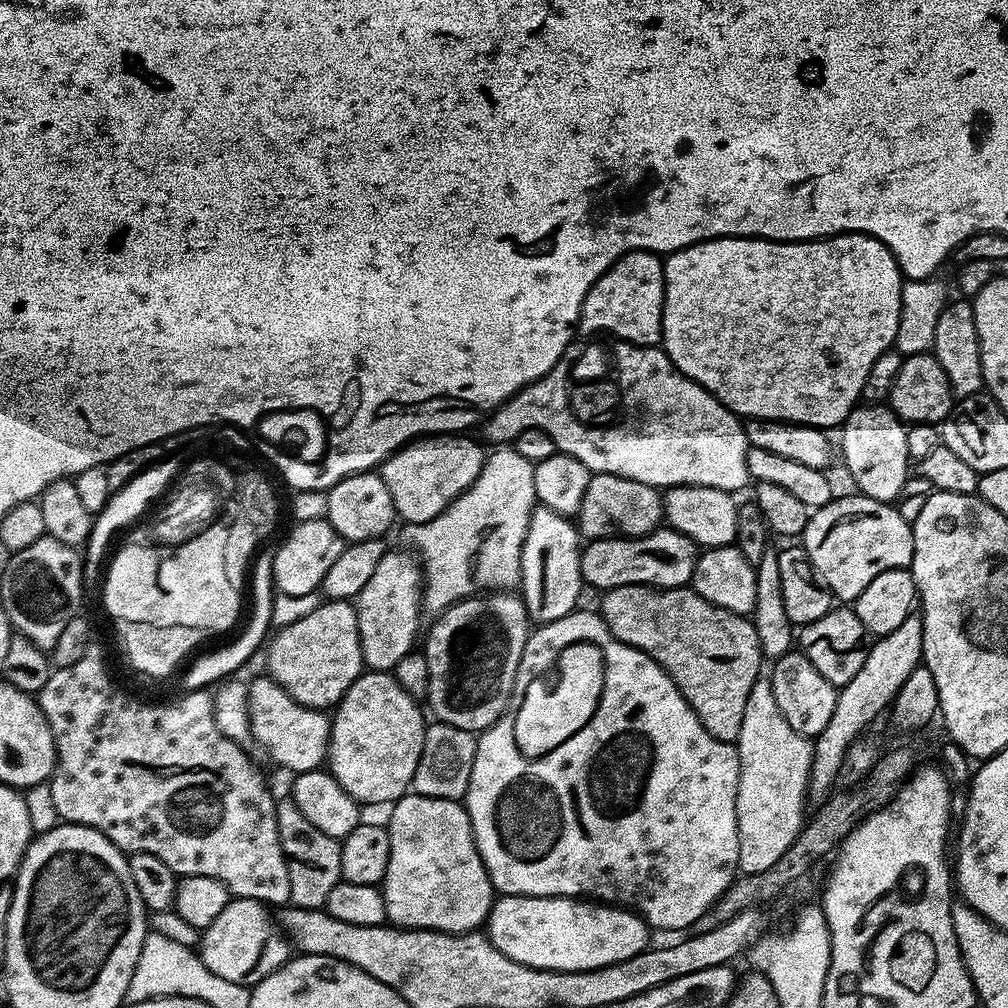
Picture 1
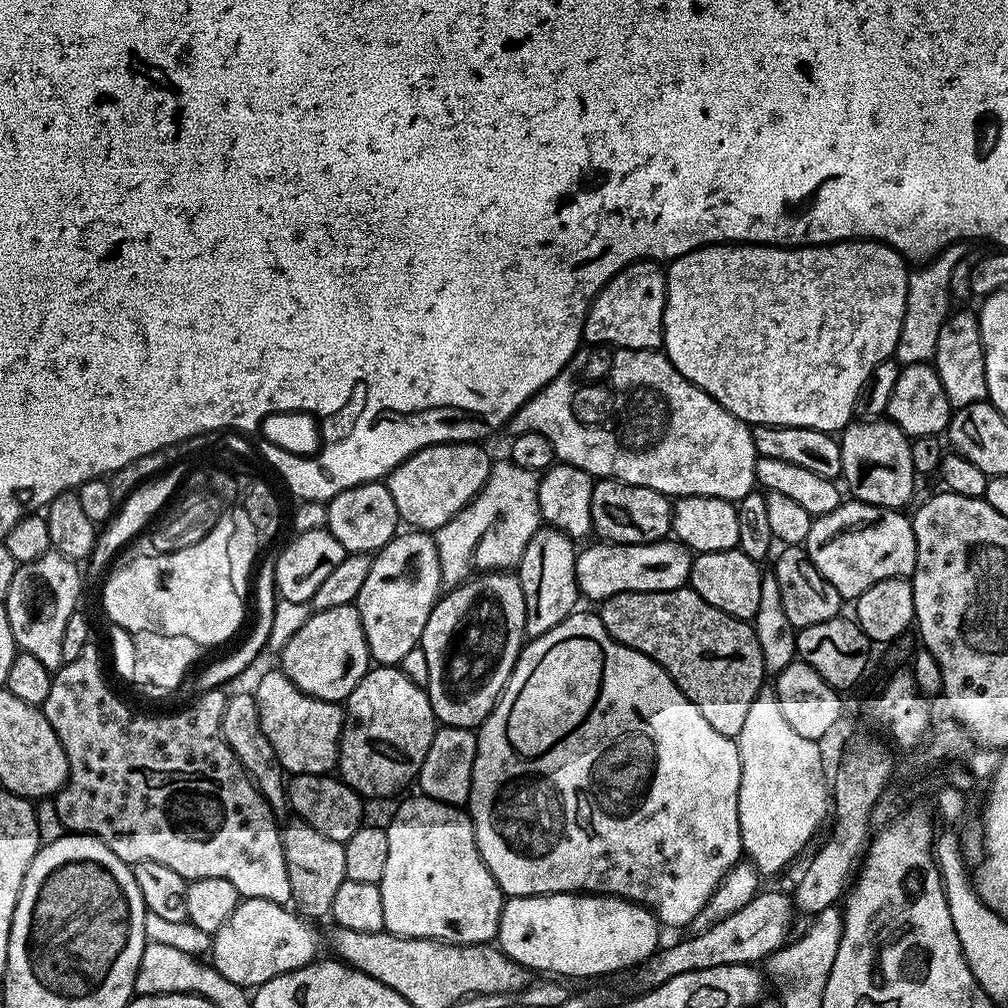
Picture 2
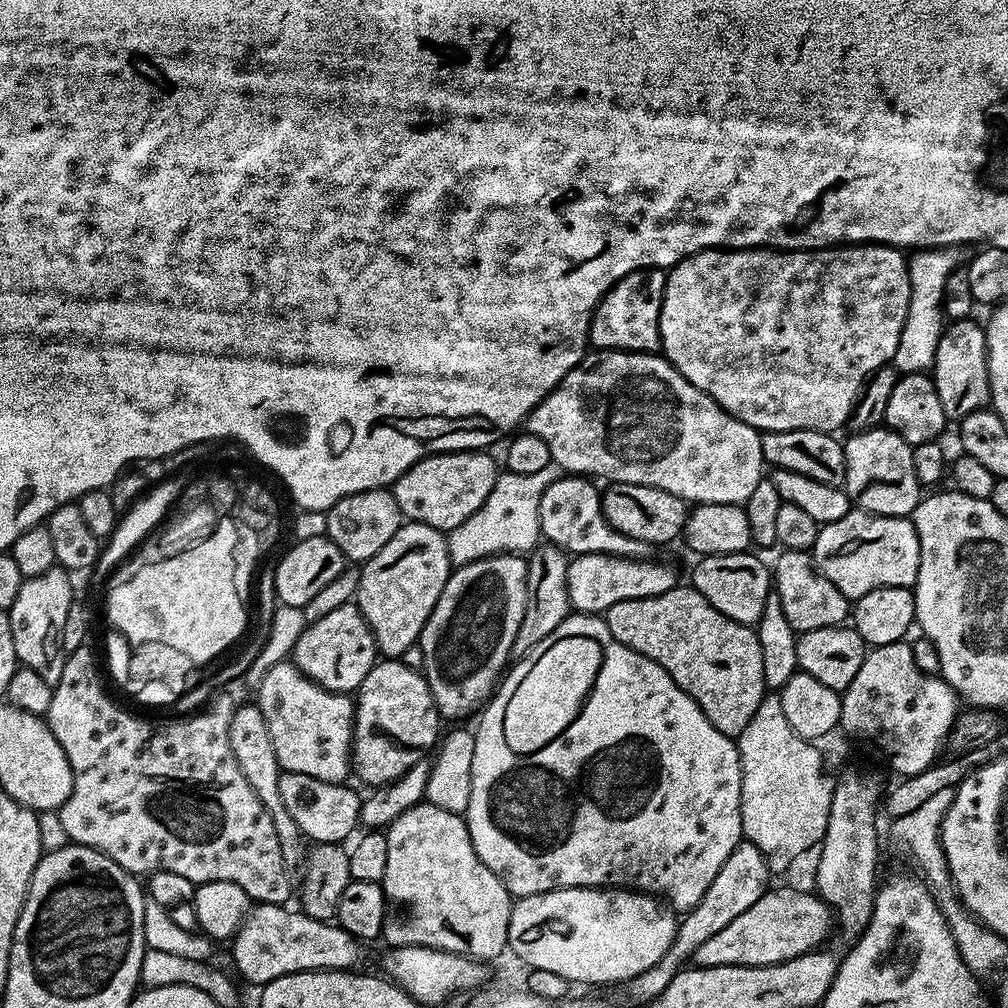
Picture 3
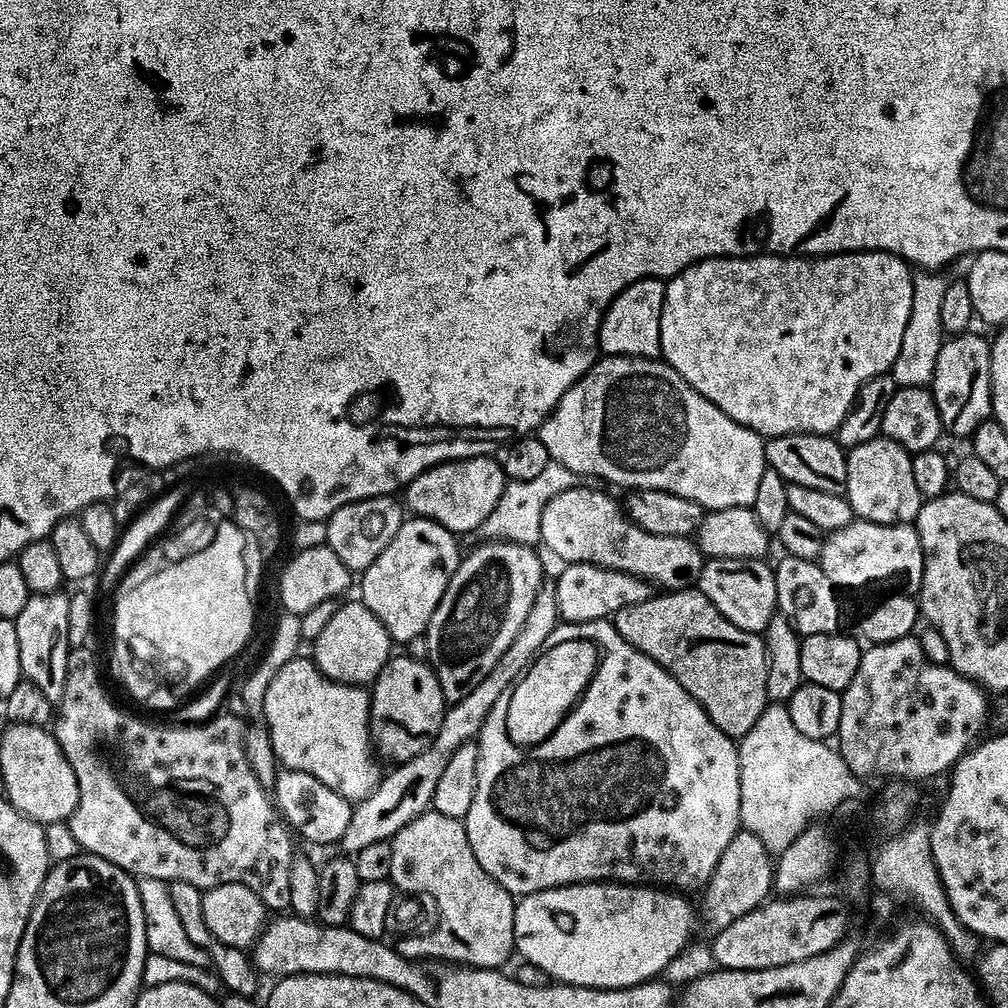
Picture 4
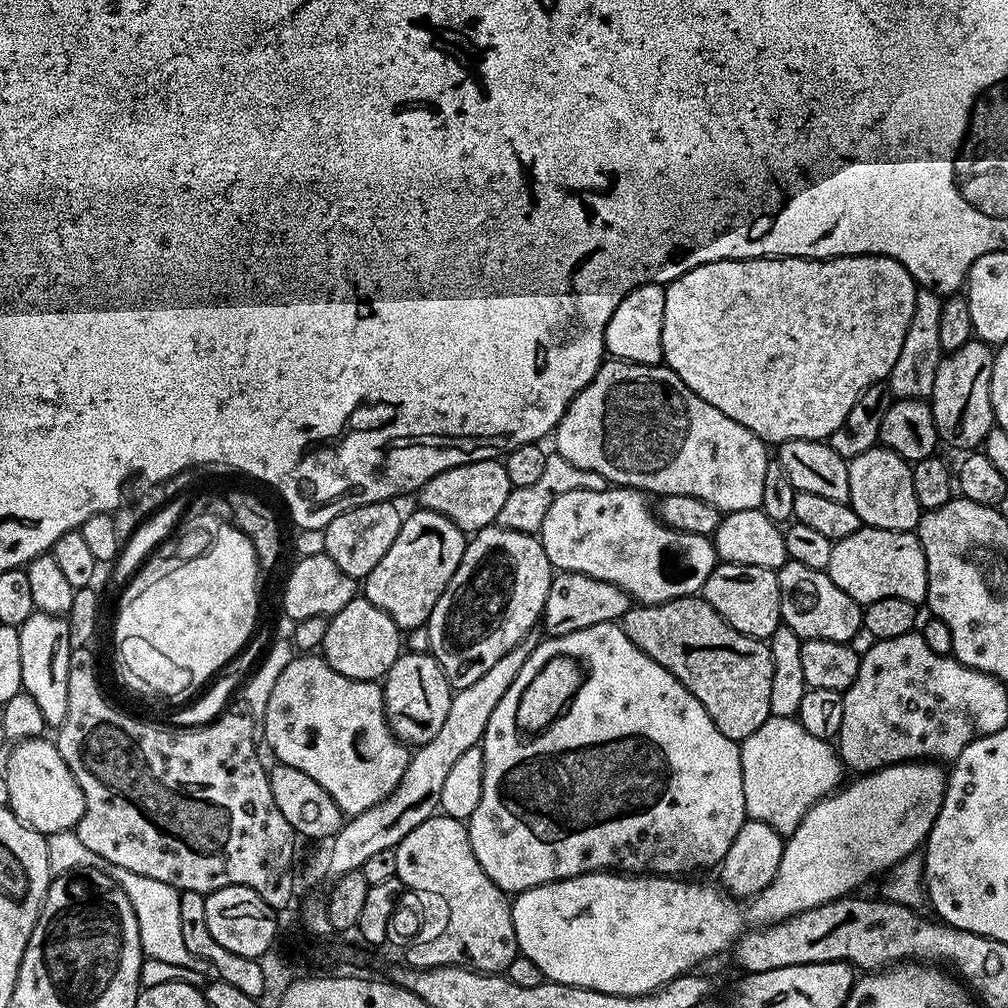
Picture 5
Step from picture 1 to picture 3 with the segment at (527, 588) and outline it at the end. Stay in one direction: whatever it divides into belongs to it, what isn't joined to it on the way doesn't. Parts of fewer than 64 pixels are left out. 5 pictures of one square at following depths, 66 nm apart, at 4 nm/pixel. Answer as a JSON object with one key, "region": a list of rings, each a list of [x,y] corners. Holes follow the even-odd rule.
{"region":[[[544,542],[532,549],[527,561],[528,608],[524,611],[522,626],[518,626],[518,634],[512,647],[512,656],[516,658],[534,650],[534,646],[538,646],[538,642],[542,642],[546,634],[554,634],[554,630],[558,630],[561,622],[570,615],[568,587],[566,586],[569,557],[564,549]]]}

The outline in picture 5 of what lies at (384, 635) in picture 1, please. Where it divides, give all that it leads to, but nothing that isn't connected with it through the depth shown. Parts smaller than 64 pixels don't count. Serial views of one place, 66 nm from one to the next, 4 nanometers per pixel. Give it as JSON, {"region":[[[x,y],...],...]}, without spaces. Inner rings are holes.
{"region":[[[415,511],[401,519],[398,538],[386,550],[382,562],[362,580],[363,599],[374,602],[378,610],[386,610],[402,630],[427,625],[438,598],[442,598],[450,578],[454,578],[458,562],[462,562],[466,543],[466,533],[454,526],[450,518],[437,512]]]}

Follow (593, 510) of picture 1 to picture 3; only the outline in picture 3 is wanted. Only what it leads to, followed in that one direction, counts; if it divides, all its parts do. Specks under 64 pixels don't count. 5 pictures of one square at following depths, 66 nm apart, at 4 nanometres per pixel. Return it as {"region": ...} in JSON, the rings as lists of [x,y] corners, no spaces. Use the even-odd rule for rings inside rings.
{"region":[[[609,483],[603,489],[600,505],[606,522],[613,530],[626,534],[626,538],[641,540],[649,546],[668,544],[671,540],[679,541],[684,535],[684,525],[688,522],[690,511],[689,501],[678,498],[666,490],[641,484]]]}

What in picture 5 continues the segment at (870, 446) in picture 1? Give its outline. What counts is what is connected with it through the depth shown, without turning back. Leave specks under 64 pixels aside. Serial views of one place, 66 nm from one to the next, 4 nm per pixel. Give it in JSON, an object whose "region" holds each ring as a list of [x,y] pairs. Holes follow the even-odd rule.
{"region":[[[877,446],[848,461],[848,473],[848,503],[858,514],[861,525],[895,532],[912,532],[919,529],[922,509],[918,498],[914,498],[914,478],[909,461],[903,460],[888,448]]]}

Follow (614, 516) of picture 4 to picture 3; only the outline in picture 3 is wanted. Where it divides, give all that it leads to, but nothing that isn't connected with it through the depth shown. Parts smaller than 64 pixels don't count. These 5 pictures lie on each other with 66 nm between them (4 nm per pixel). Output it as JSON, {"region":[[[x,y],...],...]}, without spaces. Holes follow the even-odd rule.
{"region":[[[564,474],[542,494],[540,503],[540,534],[549,544],[564,549],[565,553],[610,554],[611,556],[630,556],[644,558],[649,555],[649,545],[641,540],[626,538],[626,534],[616,532],[606,522],[600,505],[601,489],[595,488],[591,479],[579,474]]]}

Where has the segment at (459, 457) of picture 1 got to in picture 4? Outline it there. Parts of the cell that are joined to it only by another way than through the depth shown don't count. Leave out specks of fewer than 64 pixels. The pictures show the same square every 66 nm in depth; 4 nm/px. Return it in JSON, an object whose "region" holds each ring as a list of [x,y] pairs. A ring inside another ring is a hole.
{"region":[[[491,454],[468,456],[464,460],[447,460],[427,468],[403,489],[402,500],[407,511],[421,520],[433,520],[457,534],[483,529],[490,510],[498,506],[506,483],[503,463]]]}

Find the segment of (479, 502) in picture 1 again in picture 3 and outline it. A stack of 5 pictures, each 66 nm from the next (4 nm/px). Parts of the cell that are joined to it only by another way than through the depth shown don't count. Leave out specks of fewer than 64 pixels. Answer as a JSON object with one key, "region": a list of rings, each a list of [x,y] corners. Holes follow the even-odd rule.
{"region":[[[551,463],[546,470],[538,470],[538,474],[514,474],[504,470],[497,475],[494,490],[490,490],[490,498],[462,526],[447,533],[448,553],[453,565],[469,564],[487,556],[501,554],[528,554],[541,543],[540,503],[542,494],[546,494],[546,486],[560,479],[561,469]]]}

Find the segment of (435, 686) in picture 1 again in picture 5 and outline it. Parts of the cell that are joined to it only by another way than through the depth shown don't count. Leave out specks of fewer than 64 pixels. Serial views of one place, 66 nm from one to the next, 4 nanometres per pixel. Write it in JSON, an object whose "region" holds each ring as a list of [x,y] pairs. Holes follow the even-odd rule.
{"region":[[[499,526],[475,533],[465,543],[462,562],[430,614],[429,653],[442,666],[453,690],[478,682],[502,654],[541,623],[554,569],[539,535]]]}

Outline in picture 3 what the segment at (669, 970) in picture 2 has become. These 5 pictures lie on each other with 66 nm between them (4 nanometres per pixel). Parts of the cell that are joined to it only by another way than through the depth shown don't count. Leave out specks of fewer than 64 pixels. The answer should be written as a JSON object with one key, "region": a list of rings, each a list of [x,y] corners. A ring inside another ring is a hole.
{"region":[[[774,888],[762,893],[748,910],[698,946],[694,955],[695,963],[702,968],[770,966],[817,951],[823,945],[820,943],[827,938],[832,924],[834,928],[833,909],[811,891],[808,893],[800,888]]]}

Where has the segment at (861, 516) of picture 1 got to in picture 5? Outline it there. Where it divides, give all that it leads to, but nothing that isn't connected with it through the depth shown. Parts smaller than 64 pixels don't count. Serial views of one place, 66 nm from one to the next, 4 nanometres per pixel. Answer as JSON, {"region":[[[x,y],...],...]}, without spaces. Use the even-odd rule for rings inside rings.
{"region":[[[861,526],[850,538],[833,543],[826,571],[838,590],[846,590],[862,606],[882,598],[902,598],[920,606],[928,598],[928,559],[912,532]]]}

